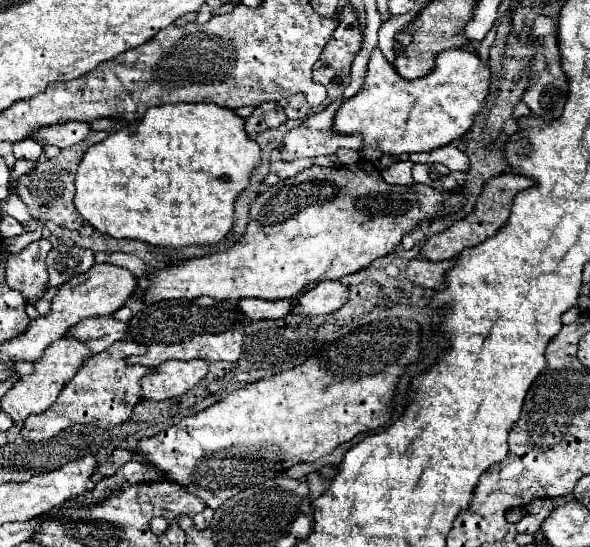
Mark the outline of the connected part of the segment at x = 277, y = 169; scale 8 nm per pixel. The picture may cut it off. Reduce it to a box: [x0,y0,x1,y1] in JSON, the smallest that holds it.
[264,150,314,186]

